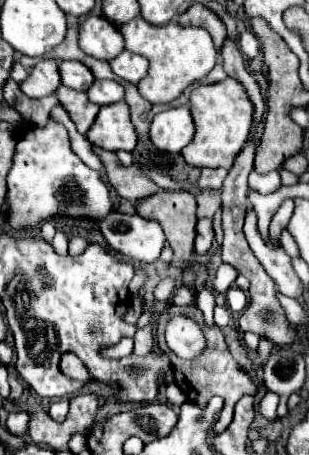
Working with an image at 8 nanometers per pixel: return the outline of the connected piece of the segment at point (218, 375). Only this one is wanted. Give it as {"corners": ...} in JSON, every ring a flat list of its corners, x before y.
{"corners":[[171,302,163,309,162,313,159,313,156,327,156,341,158,341,158,347,162,349,162,353,170,353,170,351,166,349,164,337,162,337,164,325,166,325,166,321,168,321,170,317,179,314,188,315,188,317,192,317,197,321,202,329,204,329,204,333,206,333,208,347,206,347,206,353,202,353,202,357,198,357,198,361,182,361,182,359,170,355,170,359,172,359,172,371,174,371,174,381,176,381,176,385,186,393,188,401,194,401,194,403,200,405,200,407,204,407,212,395,224,397,224,409,220,411,218,419,214,421,214,433,218,435,218,433,222,433,222,431,230,425,232,413,234,413,234,405,240,401,240,397,250,395,250,393,256,393,256,385,250,381,250,377,238,367,238,363,234,361,234,357,230,355,230,351,228,351,228,347,226,347,226,341,224,341,224,335,222,335,222,331,218,329,218,325,205,324,203,314,200,309,198,309,196,303,179,307]]}

